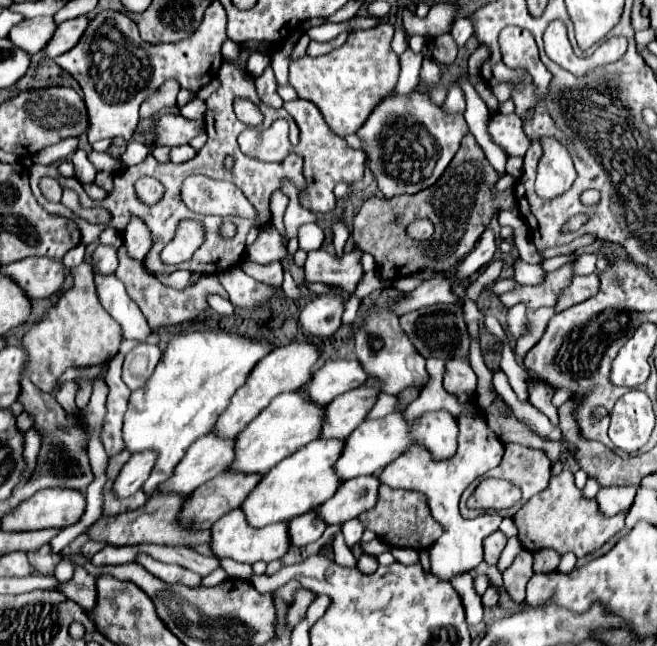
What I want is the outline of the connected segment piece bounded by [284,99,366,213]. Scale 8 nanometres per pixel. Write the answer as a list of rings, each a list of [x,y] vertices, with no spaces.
[[[294,99],[294,101],[286,101],[284,109],[294,117],[294,121],[300,127],[300,143],[296,145],[296,153],[304,157],[304,175],[306,175],[306,195],[302,195],[300,203],[304,209],[310,211],[318,211],[318,213],[328,213],[334,211],[336,207],[336,199],[334,199],[334,187],[340,181],[352,183],[362,179],[364,167],[366,167],[366,157],[362,155],[362,151],[352,149],[342,137],[334,135],[330,131],[330,127],[324,123],[322,113],[318,111],[318,107],[306,99]]]

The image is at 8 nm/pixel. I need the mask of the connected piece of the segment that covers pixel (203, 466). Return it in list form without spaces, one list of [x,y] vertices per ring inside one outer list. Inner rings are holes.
[[[216,433],[202,435],[190,445],[174,475],[162,483],[162,493],[190,495],[202,483],[226,471],[234,461],[236,439],[224,439]]]

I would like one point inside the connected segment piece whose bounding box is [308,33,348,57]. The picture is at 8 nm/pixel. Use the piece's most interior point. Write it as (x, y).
(315, 48)

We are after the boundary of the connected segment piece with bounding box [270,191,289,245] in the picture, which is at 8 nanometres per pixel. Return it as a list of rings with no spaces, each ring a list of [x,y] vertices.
[[[281,191],[275,192],[270,200],[270,209],[272,211],[272,225],[278,227],[278,231],[282,233],[284,245],[288,245],[288,237],[286,237],[286,229],[284,229],[283,216],[289,203],[289,198]]]

